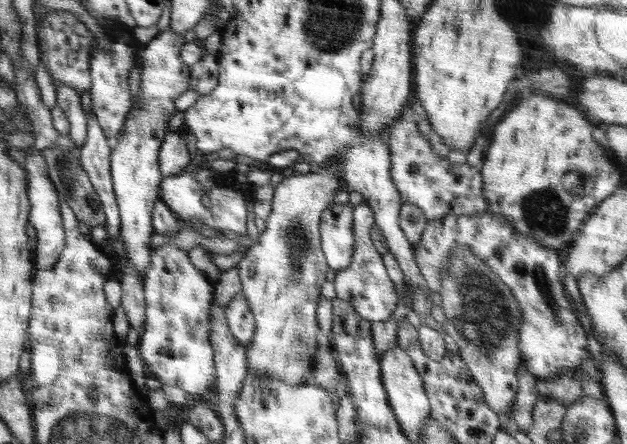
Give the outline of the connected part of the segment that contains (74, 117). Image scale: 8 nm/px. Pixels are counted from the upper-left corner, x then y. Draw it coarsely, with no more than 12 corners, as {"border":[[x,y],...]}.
{"border":[[57,82],[57,106],[69,120],[69,136],[81,149],[87,117],[79,92]]}

